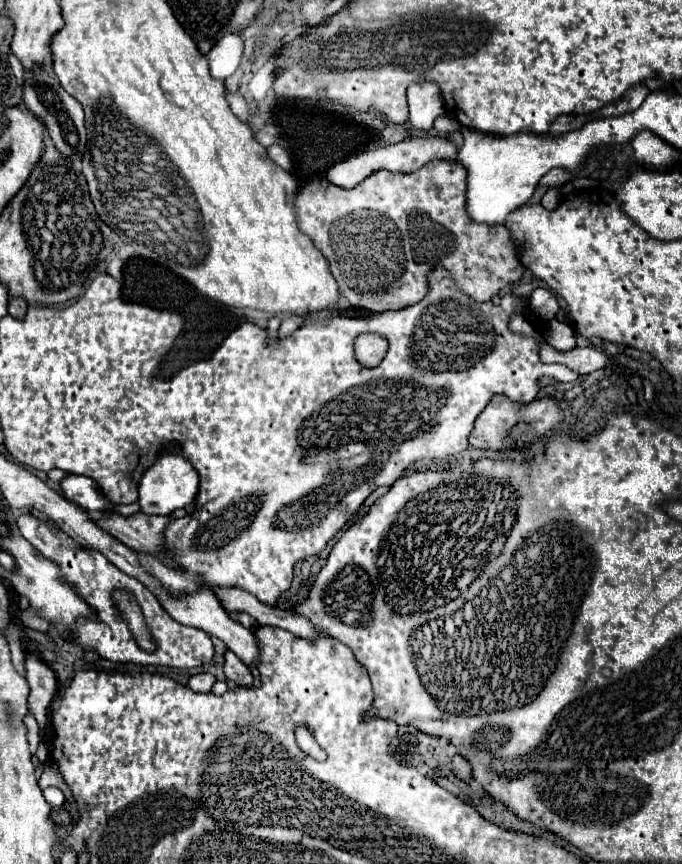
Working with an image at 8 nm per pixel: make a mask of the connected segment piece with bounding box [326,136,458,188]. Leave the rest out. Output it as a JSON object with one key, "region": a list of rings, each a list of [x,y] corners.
{"region":[[[412,136],[408,140],[402,140],[398,144],[382,146],[364,154],[358,154],[354,158],[348,158],[328,170],[328,180],[340,188],[354,188],[360,184],[364,178],[378,170],[390,170],[390,172],[416,172],[424,164],[432,160],[456,160],[458,156],[458,146],[454,144],[452,138],[442,138],[442,136]]]}

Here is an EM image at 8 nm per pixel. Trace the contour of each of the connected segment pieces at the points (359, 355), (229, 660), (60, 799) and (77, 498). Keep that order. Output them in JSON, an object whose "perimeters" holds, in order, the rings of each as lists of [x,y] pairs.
{"perimeters":[[[[360,334],[354,342],[354,356],[364,368],[378,366],[388,352],[388,342],[380,334]]],[[[226,652],[226,656],[224,656],[224,674],[226,674],[226,678],[228,680],[232,680],[236,686],[248,686],[248,680],[252,678],[250,674],[248,674],[248,668],[246,668],[246,664],[234,654],[234,652]]],[[[46,788],[46,790],[44,790],[44,798],[46,798],[46,802],[48,802],[50,806],[62,806],[62,804],[66,802],[64,792],[62,792],[60,788]]],[[[68,474],[64,480],[60,480],[60,490],[62,490],[64,498],[82,506],[88,512],[106,510],[112,506],[112,502],[106,500],[104,494],[96,488],[92,478],[86,478],[86,476]]]]}

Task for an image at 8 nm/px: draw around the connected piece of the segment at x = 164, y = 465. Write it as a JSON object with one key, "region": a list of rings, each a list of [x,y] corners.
{"region":[[[168,452],[162,454],[162,458],[156,460],[154,466],[150,466],[142,480],[140,480],[140,510],[146,514],[160,514],[160,516],[168,516],[178,508],[184,508],[188,504],[192,504],[192,500],[196,498],[198,492],[198,476],[192,468],[192,464],[188,464],[188,460],[180,458],[178,452]]]}

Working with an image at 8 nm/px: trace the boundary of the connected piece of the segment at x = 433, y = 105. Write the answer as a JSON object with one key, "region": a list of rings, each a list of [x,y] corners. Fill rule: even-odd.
{"region":[[[436,82],[408,86],[410,124],[416,130],[430,130],[434,120],[444,114],[444,98]]]}

